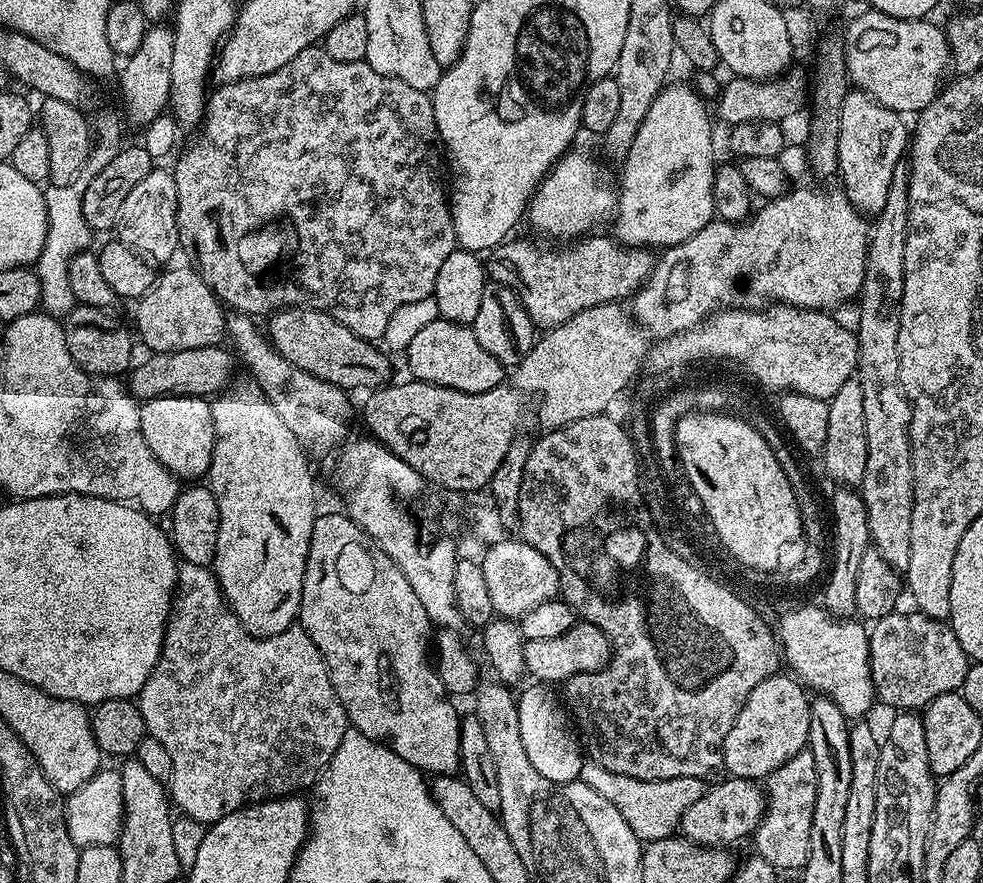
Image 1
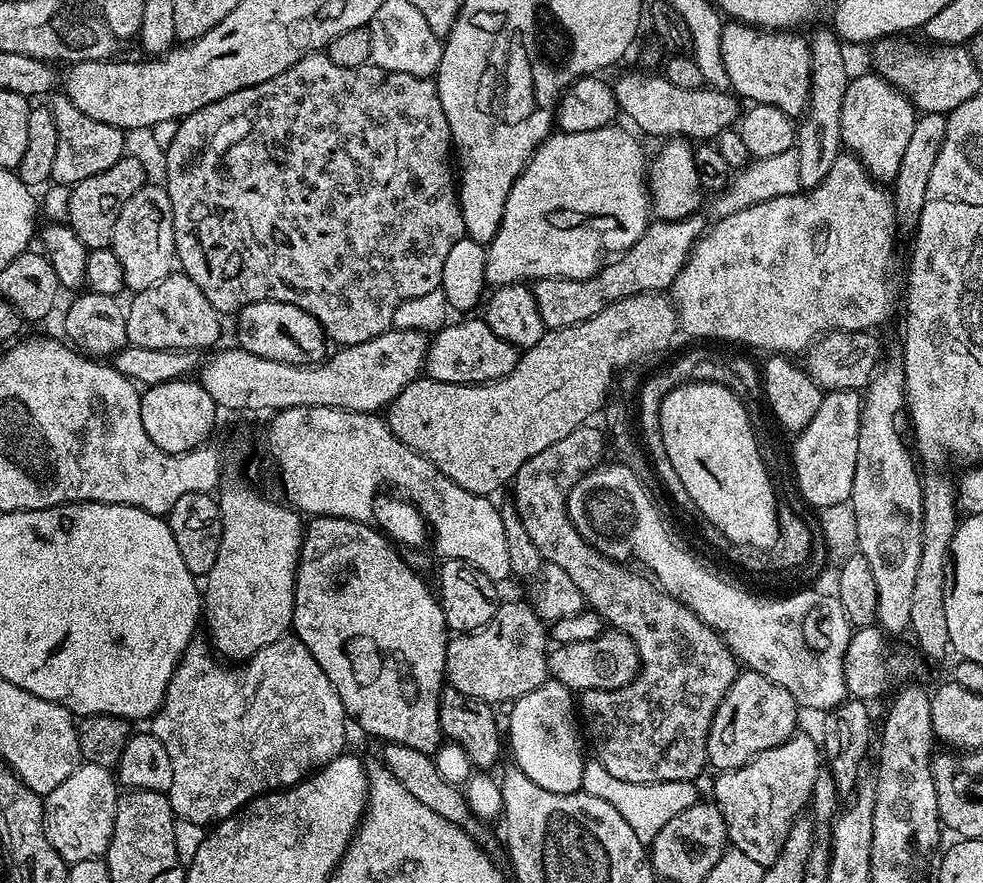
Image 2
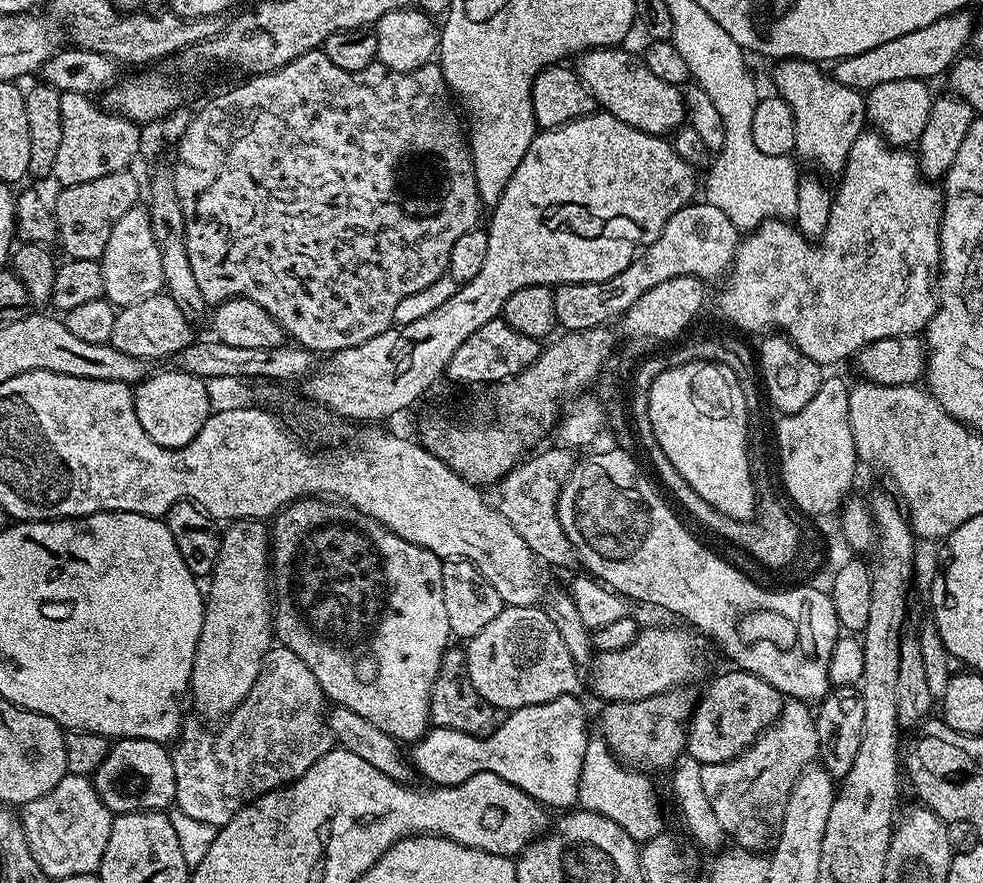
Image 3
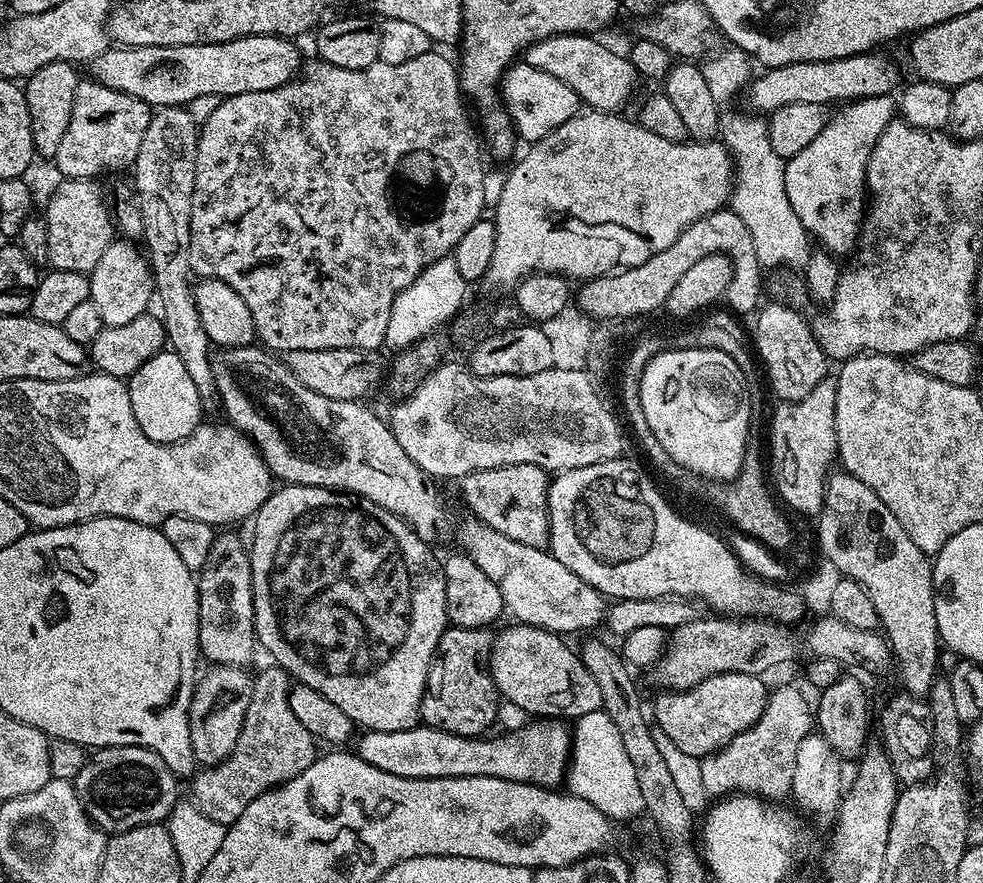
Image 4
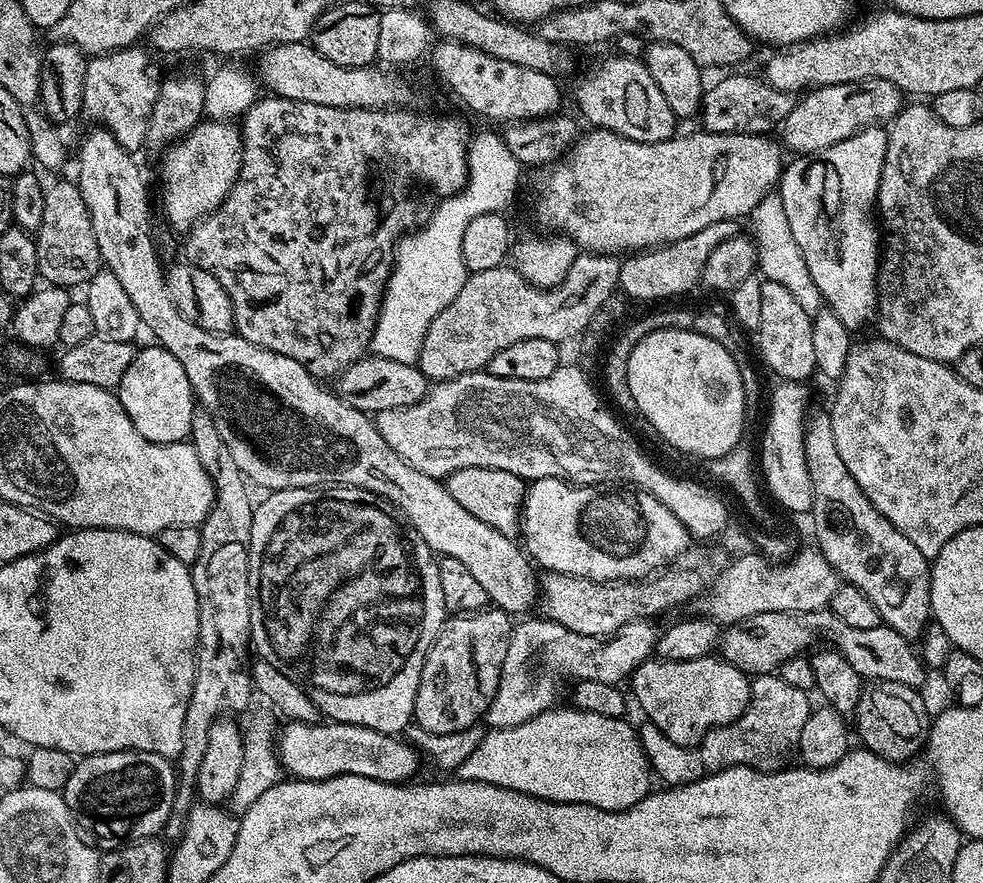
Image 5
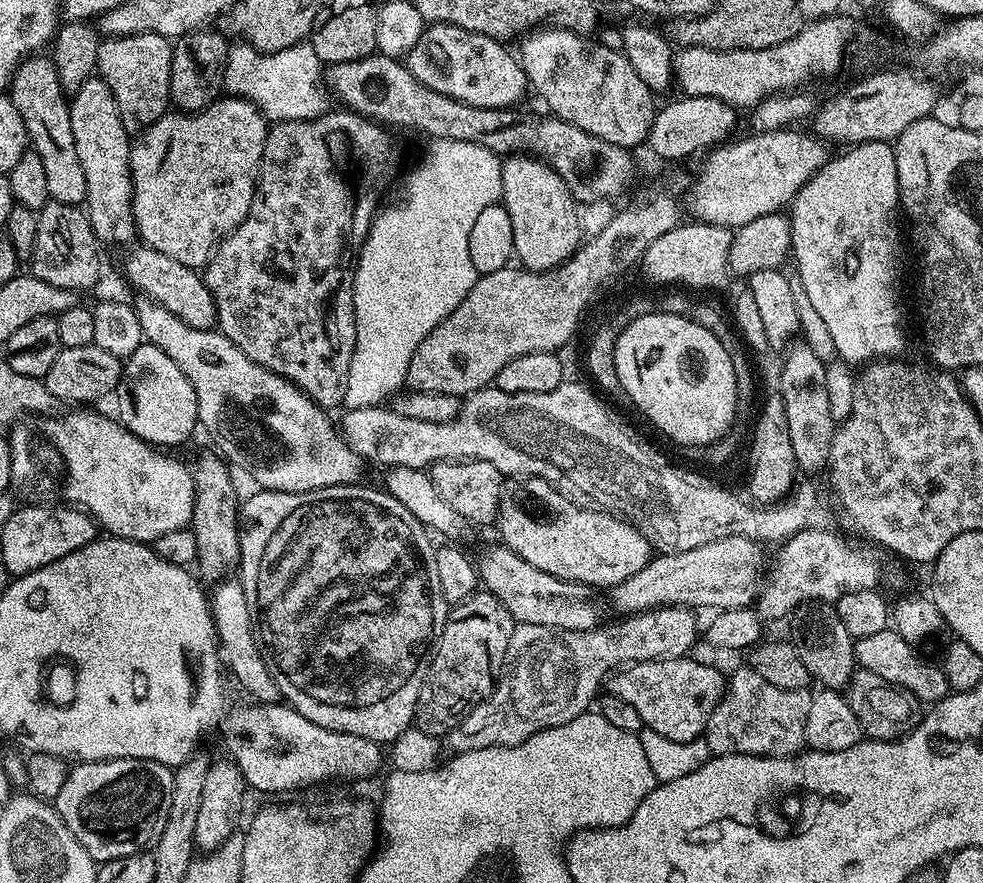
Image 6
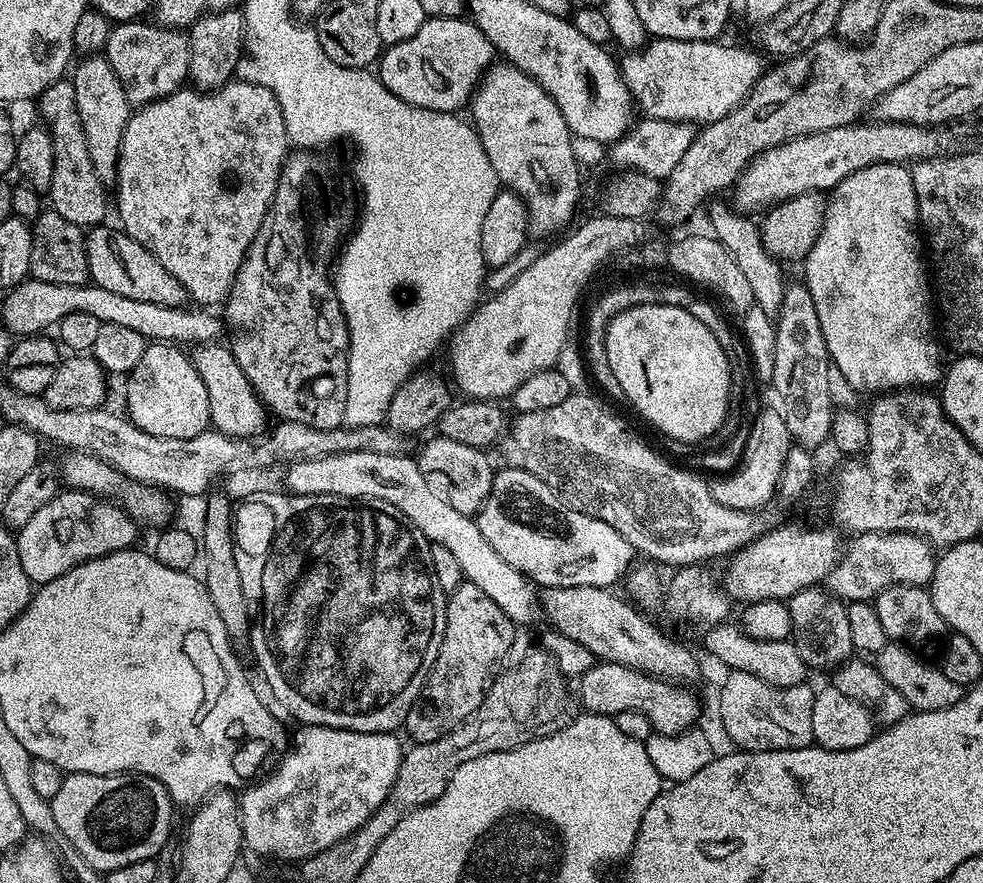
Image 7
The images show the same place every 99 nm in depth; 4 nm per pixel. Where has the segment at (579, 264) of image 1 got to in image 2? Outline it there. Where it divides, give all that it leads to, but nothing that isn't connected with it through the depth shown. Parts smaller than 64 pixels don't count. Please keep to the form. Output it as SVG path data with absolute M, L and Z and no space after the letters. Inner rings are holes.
M703 215L687 216L681 220L653 219L647 230L634 242L634 246L619 253L616 260L605 263L595 276L585 280L563 280L546 278L531 285L534 298L538 302L538 314L542 314L545 329L565 328L578 322L594 318L606 306L627 296L637 296L643 292L663 293L671 289L674 278L680 273L680 267L688 261L688 254L704 235L706 223Z

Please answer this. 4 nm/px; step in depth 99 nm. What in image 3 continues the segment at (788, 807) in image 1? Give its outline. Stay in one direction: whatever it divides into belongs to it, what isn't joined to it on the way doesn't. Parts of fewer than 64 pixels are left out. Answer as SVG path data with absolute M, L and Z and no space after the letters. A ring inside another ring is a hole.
M788 700L781 707L779 720L740 756L717 764L702 764L703 791L725 837L733 836L740 843L737 845L749 852L760 854L771 849L780 836L786 802L796 779L817 759L819 750L813 709L805 701Z

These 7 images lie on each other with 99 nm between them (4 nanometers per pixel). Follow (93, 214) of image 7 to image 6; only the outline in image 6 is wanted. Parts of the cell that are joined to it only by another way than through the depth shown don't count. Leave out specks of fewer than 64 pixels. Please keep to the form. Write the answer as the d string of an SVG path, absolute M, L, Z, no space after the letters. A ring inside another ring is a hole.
M33 54L19 64L12 74L10 95L18 114L22 114L31 151L42 158L49 197L63 204L83 205L86 174L82 174L78 146L74 146L74 130L70 130L70 100L60 84L58 70L51 59L44 54Z

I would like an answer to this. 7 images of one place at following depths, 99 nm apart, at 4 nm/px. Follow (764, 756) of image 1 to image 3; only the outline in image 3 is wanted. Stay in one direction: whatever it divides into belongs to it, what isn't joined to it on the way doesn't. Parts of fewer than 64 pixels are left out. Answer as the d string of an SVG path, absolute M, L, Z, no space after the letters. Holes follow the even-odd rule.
M731 670L725 676L720 676L708 689L704 696L699 697L698 703L692 713L692 718L688 724L688 739L686 741L687 755L692 756L700 764L717 764L733 760L740 756L752 743L764 733L770 725L775 724L780 718L782 707L782 697L774 686L770 686L768 680L758 678L752 672L742 672Z

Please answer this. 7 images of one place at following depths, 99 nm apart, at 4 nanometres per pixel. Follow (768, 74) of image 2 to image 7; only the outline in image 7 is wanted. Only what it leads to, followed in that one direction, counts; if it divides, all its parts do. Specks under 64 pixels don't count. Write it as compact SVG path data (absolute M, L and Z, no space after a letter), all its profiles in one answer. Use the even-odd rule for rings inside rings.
M871 164L862 170L854 170L831 189L818 238L802 260L802 282L810 290L810 298L814 298L814 310L818 310L828 359L842 370L846 382L857 393L883 394L902 388L923 389L932 386L928 384L936 386L941 383L941 341L934 327L930 280L924 277L920 244L922 248L918 198L914 194L911 171L905 165Z

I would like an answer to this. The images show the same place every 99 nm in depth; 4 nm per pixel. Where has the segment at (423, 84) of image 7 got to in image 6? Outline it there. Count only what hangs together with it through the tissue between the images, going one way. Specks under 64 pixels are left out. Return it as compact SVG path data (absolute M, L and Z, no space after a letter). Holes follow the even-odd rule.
M429 23L418 46L410 50L406 63L410 74L430 90L446 94L463 104L483 108L511 109L524 95L529 95L528 79L519 59L507 52L501 41L453 24Z

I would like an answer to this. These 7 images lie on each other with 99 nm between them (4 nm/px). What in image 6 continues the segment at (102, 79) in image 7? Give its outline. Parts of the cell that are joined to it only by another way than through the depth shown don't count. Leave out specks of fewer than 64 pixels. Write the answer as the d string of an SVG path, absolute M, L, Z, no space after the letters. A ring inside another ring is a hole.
M93 74L71 97L68 105L70 110L70 130L74 130L74 146L78 146L78 158L82 166L82 174L86 174L86 198L83 207L88 214L88 221L94 230L97 241L101 245L128 244L137 239L138 233L134 214L132 213L132 171L128 165L130 151L130 133L122 126L122 118L118 115L118 106L110 94L110 86Z

